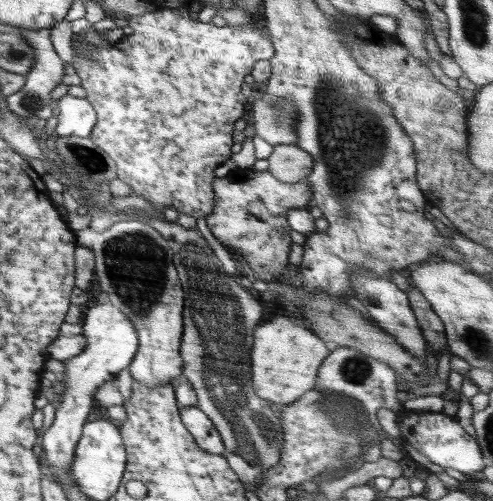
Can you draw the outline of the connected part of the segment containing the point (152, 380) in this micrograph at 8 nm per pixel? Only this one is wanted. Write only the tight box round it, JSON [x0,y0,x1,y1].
[74,220,184,389]

